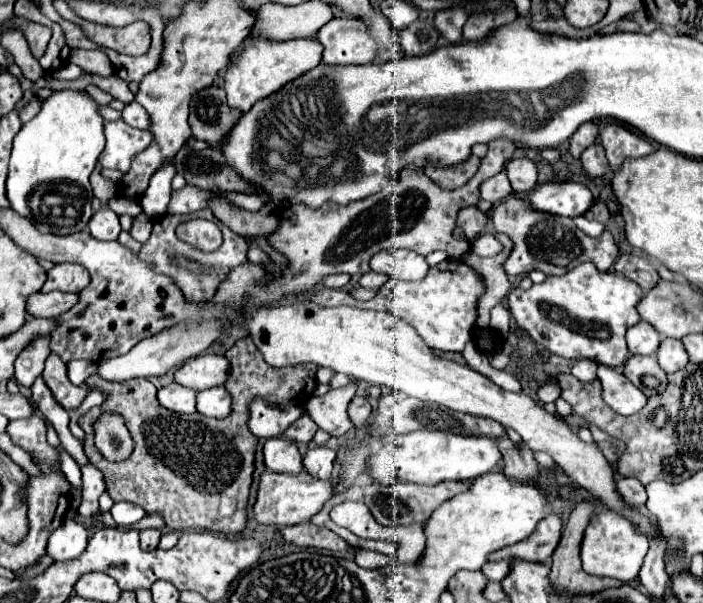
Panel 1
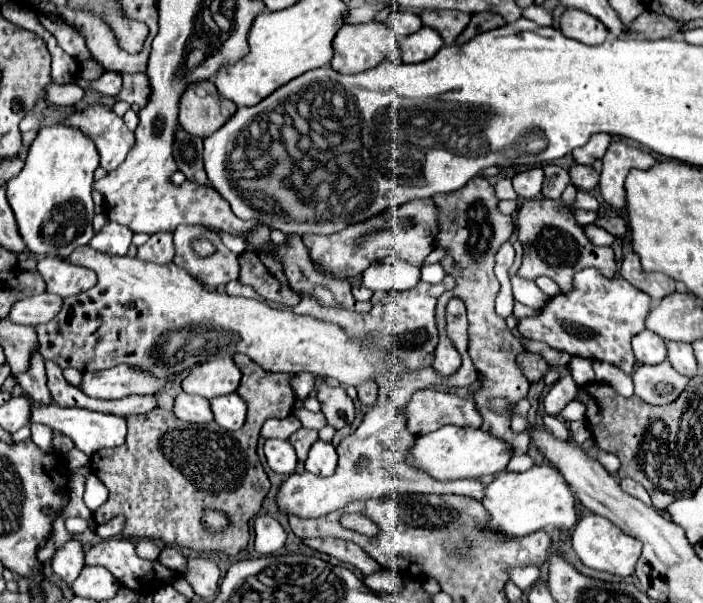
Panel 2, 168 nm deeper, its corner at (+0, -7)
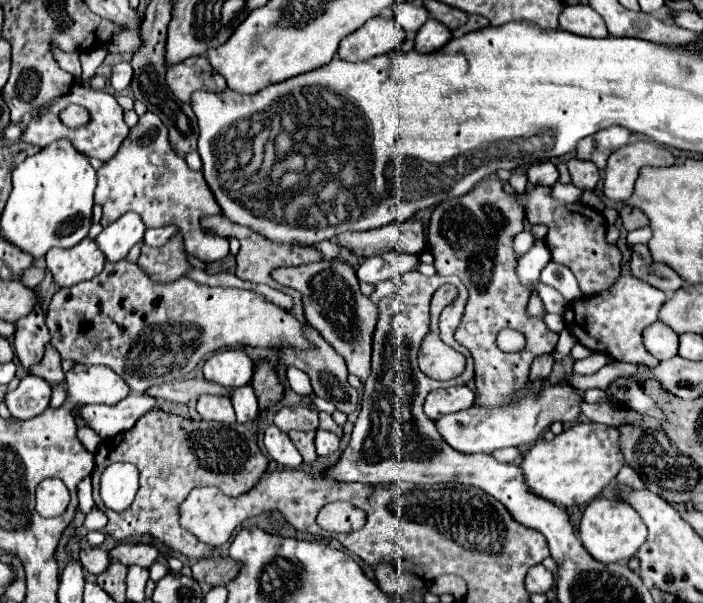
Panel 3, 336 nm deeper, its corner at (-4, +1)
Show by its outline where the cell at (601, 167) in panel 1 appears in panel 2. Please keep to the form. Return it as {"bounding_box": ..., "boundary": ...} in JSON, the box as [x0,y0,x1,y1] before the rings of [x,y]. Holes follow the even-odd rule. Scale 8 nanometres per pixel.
{"bounding_box":[569,164,599,192],"boundary":[[[575,164],[575,166],[571,166],[569,176],[571,176],[571,184],[577,190],[587,190],[589,192],[589,190],[593,190],[599,184],[599,174],[595,172],[593,166]]]}

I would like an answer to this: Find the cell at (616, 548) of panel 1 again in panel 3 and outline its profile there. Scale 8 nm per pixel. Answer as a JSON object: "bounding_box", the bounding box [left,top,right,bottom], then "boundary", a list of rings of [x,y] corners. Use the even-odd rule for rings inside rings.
{"bounding_box":[579,498,647,564],"boundary":[[[595,498],[583,510],[583,518],[579,524],[579,536],[587,552],[605,564],[609,562],[627,562],[635,556],[641,544],[647,540],[647,528],[637,514],[625,500],[609,500],[609,498]]]}

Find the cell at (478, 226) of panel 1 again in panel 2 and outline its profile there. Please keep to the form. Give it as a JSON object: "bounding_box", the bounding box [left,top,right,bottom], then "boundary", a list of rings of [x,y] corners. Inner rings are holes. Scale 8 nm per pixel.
{"bounding_box":[433,176,529,456],"boundary":[[[481,176],[469,180],[469,184],[465,184],[465,188],[459,188],[457,192],[433,196],[433,202],[441,210],[441,232],[437,234],[437,246],[447,248],[443,266],[457,280],[457,286],[449,292],[449,296],[451,299],[459,298],[465,302],[467,320],[469,320],[469,356],[477,372],[485,376],[485,380],[481,382],[481,388],[475,392],[475,404],[483,416],[481,430],[489,432],[491,436],[497,436],[499,440],[505,440],[511,446],[513,456],[525,454],[529,450],[529,434],[527,432],[513,434],[509,428],[507,416],[499,416],[487,410],[489,398],[505,396],[511,402],[519,402],[529,392],[529,380],[523,376],[523,372],[515,364],[515,356],[523,352],[523,346],[511,334],[503,318],[497,318],[495,314],[495,298],[499,294],[499,280],[495,278],[495,272],[493,272],[493,264],[495,264],[493,256],[499,250],[499,246],[509,240],[513,232],[513,218],[497,210],[495,190]],[[451,212],[457,212],[457,222],[453,224],[447,220],[447,214]]]}

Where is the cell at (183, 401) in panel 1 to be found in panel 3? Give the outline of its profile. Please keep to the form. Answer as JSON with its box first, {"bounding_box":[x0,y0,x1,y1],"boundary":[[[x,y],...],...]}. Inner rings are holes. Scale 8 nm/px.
{"bounding_box":[197,394,235,424],"boundary":[[[211,394],[199,396],[199,400],[197,400],[197,412],[205,420],[225,422],[225,424],[233,424],[235,422],[233,404],[231,404],[231,400],[227,396],[211,396]]]}

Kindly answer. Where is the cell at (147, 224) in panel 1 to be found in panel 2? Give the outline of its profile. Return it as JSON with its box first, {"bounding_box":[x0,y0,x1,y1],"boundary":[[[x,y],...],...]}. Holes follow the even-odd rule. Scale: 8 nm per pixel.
{"bounding_box":[137,232,173,264],"boundary":[[[171,232],[151,234],[149,240],[143,246],[139,246],[137,258],[147,260],[147,262],[155,262],[155,264],[169,264],[173,258],[173,236],[171,236]]]}

